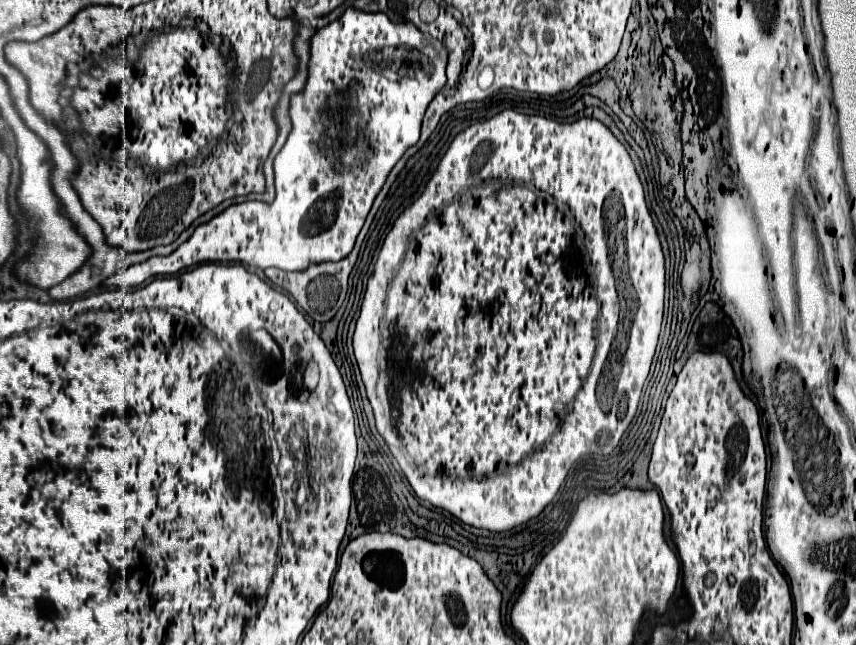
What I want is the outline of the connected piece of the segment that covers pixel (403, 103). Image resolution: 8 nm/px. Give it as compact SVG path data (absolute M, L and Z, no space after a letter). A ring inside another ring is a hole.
M346 9L346 13L344 13L344 15L342 15L342 17L340 17L340 19L338 19L338 21L334 21L334 23L330 23L330 25L326 25L326 27L324 27L324 29L320 29L320 31L318 31L318 33L316 33L316 37L314 37L314 39L312 39L312 61L310 61L310 75L308 75L308 83L306 83L306 91L304 91L304 93L302 93L302 95L294 95L294 97L292 97L292 101L290 101L290 117L292 117L292 133L290 133L290 137L288 137L288 141L286 141L286 145L284 145L284 147L282 147L282 151L280 151L280 153L278 153L278 155L276 155L276 159L274 159L274 171L276 171L276 201L274 201L274 203L272 203L272 205L266 205L266 203L260 203L260 201L244 201L244 203L238 203L238 205L232 205L232 207L228 207L228 209L226 209L226 211L222 211L222 213L220 213L220 215L216 215L216 217L214 217L214 219L212 219L212 221L208 221L208 223L202 223L202 225L198 225L198 227L196 227L196 231L194 231L194 233L192 233L192 237L190 237L190 239L188 239L188 241L186 241L186 243L182 243L182 245L180 245L180 247L178 247L178 249L176 249L176 251L174 251L174 253L172 253L172 255L168 255L168 257L150 257L150 259L146 259L146 261L144 261L144 263L136 263L136 265L134 265L134 267L126 267L126 269L122 269L122 271L118 271L118 273L116 273L116 275L112 275L112 277L108 277L108 279L106 279L106 281L104 281L104 285L106 285L106 287L138 287L138 285L140 285L140 283L144 283L144 281L146 281L146 279L152 279L152 277L156 277L156 275L174 275L174 273L178 273L178 271L182 271L182 269L186 269L186 267L192 267L192 265L198 265L198 263L202 263L202 261L240 261L240 263L244 263L244 265L250 265L250 267L258 267L258 269L266 269L266 267L278 267L278 269L284 269L284 271L302 271L302 269L306 269L306 267L308 267L308 263L322 263L322 261L340 261L340 259L344 259L344 257L346 257L346 255L348 255L348 253L350 253L350 251L352 251L352 247L354 247L354 241L356 241L356 237L358 237L358 233L360 233L360 229L362 229L362 225L364 225L364 219L366 219L366 215L368 215L368 211L370 211L370 207L372 207L372 201L374 201L374 197L376 197L376 195L378 195L378 191L380 191L380 187L382 187L382 185L384 185L384 181L386 181L386 177L388 177L388 173L390 173L390 169L392 169L392 167L394 167L394 165L396 165L396 161L398 161L398 159L400 159L400 157L402 157L402 153L404 153L404 151L406 151L406 149L408 149L408 147L410 147L410 145L414 145L414 143L416 143L416 141L418 141L418 137L420 137L420 123L422 123L422 117L424 117L424 111L426 111L426 107L428 107L428 103L430 103L430 101L432 101L432 99L434 99L434 95L436 95L436 93L438 93L438 91L440 91L440 89L442 89L442 85L444 85L444 83L446 83L446 73L444 73L444 69L446 69L446 55L448 55L448 53L446 53L446 49L444 49L444 47L442 47L442 43L440 43L440 41L438 41L438 39L432 39L432 37L430 37L430 35L428 35L428 33L420 33L420 31L418 31L418 29L416 29L416 27L414 27L414 25L412 25L412 23L400 23L400 25L396 25L396 23L392 23L392 21L390 21L390 19L388 19L388 17L386 17L386 15L384 15L384 13L364 13L364 11L356 11L356 9ZM390 69L416 69L416 71L414 71L414 75L416 75L416 77L406 77L406 75L404 75L404 77L402 77L402 79L398 79L398 81L392 81L392 79L390 79L390 77L388 77L388 75L390 75L390 73L386 73L386 71L390 71ZM332 87L334 87L334 89L336 89L336 91L338 91L338 97L330 97L330 103L334 103L334 105L336 105L336 109L338 109L338 103L340 103L340 115L342 115L342 117L346 117L346 123L348 123L348 125L346 125L346 123L342 123L342 125L340 125L340 129L338 129L338 125L336 125L336 129L334 129L334 127L332 127L332 125L328 125L328 127L326 127L326 123L330 123L330 115L324 115L324 113L328 113L328 95L332 95ZM320 127L326 127L326 131L324 131L324 137L322 137L322 145L324 145L324 147L326 147L326 151L332 151L332 153L336 153L336 159L334 159L334 161L332 161L332 159L328 159L328 155L324 155L324 151L320 151L320 147L316 147L316 139L320 139ZM352 127L356 127L356 131L360 131L360 135L362 135L362 139L360 139L360 135L358 135L358 141L354 141L354 145L356 145L356 147L358 147L358 149L362 149L362 153L360 153L360 151L358 151L358 153L356 153L356 163L352 163L352 165L346 165L346 163L344 163L344 161L342 161L342 159L340 159L340 155L344 155L344 147L346 147L346 145L352 145L352 139L354 139L354 137L356 137L356 135L352 135L352 133L356 133L356 131L354 131L354 129L352 129Z

